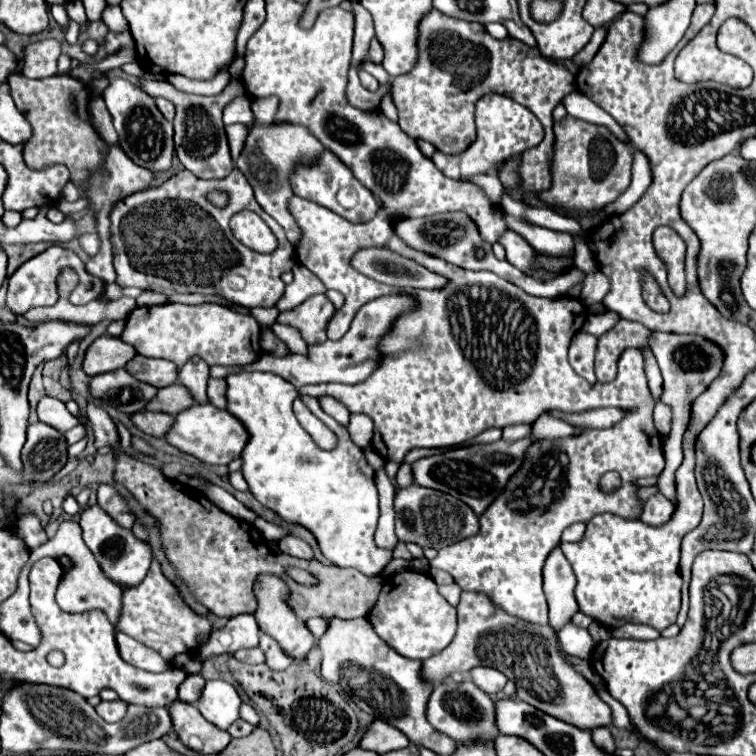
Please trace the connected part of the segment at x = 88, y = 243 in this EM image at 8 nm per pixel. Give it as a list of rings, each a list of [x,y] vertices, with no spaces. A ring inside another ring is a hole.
[[[84,233],[84,235],[80,235],[78,237],[78,241],[80,241],[80,247],[92,257],[92,255],[96,255],[96,251],[98,251],[98,245],[100,245],[100,241],[96,239],[98,235],[94,235],[94,233]]]

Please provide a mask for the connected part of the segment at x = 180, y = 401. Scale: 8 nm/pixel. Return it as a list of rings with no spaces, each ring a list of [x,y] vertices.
[[[174,383],[174,385],[158,389],[156,399],[150,399],[146,411],[160,411],[160,413],[168,413],[168,415],[178,415],[180,411],[188,409],[190,405],[194,405],[194,399],[186,391],[186,387],[182,387],[180,383]]]

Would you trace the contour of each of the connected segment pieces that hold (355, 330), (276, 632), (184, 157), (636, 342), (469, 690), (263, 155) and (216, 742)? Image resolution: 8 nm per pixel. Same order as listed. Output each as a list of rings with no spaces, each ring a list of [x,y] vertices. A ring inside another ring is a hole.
[[[389,295],[380,297],[360,308],[350,325],[350,329],[348,329],[348,335],[344,335],[340,341],[324,341],[324,343],[312,345],[312,347],[308,347],[304,343],[304,339],[300,337],[300,333],[294,327],[274,323],[270,329],[274,331],[274,335],[278,339],[282,339],[288,345],[288,349],[294,355],[276,357],[276,355],[270,355],[270,353],[262,353],[256,363],[242,368],[212,366],[210,367],[210,376],[225,379],[228,375],[241,370],[247,372],[270,372],[288,379],[296,389],[302,387],[302,385],[308,385],[308,383],[348,383],[348,385],[362,383],[362,379],[368,379],[380,367],[380,363],[384,359],[382,353],[380,353],[382,337],[394,327],[398,317],[402,317],[403,313],[415,306],[416,301],[411,296]],[[306,349],[308,349],[306,355],[298,355],[298,353],[304,353]]]
[[[260,575],[258,583],[256,583],[256,597],[258,597],[258,609],[254,613],[258,627],[270,635],[272,639],[276,639],[276,643],[280,643],[282,651],[288,653],[296,663],[306,661],[306,655],[310,653],[310,649],[314,647],[314,637],[312,633],[306,629],[304,621],[300,621],[294,611],[286,605],[286,595],[288,595],[288,587],[284,585],[284,581],[276,575]]]
[[[140,79],[140,85],[148,95],[158,95],[158,97],[164,97],[174,103],[174,107],[176,107],[176,117],[174,117],[176,155],[188,171],[192,171],[200,179],[222,179],[234,169],[234,163],[230,165],[230,149],[228,149],[224,123],[222,123],[222,107],[234,95],[246,95],[246,91],[238,79],[232,79],[226,85],[226,89],[214,97],[188,95],[188,93],[174,89],[170,83],[162,83],[162,81],[142,81]]]
[[[620,319],[608,333],[598,339],[596,351],[596,379],[612,381],[616,377],[616,361],[628,347],[648,345],[648,329],[634,321]]]
[[[466,679],[462,683],[446,681],[444,685],[434,687],[434,691],[428,699],[426,719],[434,729],[438,729],[446,735],[452,735],[452,739],[458,743],[468,743],[472,739],[490,741],[498,735],[498,729],[494,725],[494,701],[484,691],[480,691],[470,679]]]
[[[234,97],[226,107],[224,107],[224,123],[244,123],[248,127],[252,127],[252,131],[248,133],[244,151],[240,153],[236,167],[244,173],[244,177],[248,179],[248,183],[254,189],[256,201],[260,203],[260,207],[274,217],[284,231],[288,241],[295,245],[301,238],[301,231],[294,217],[290,215],[290,199],[294,197],[294,191],[290,187],[290,175],[294,173],[296,167],[304,167],[304,165],[314,165],[320,157],[320,153],[324,151],[322,145],[318,145],[314,135],[308,135],[308,131],[304,131],[300,125],[254,125],[254,117],[250,111],[250,99],[248,97]]]
[[[174,701],[168,711],[172,715],[172,727],[180,741],[198,753],[220,753],[232,739],[226,731],[208,723],[194,705]]]

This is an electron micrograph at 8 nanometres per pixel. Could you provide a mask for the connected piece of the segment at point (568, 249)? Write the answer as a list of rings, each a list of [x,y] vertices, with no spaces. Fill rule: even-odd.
[[[504,215],[506,227],[522,235],[536,251],[546,253],[546,255],[558,255],[558,257],[570,257],[574,249],[574,241],[570,233],[560,233],[552,229],[544,229],[532,223],[526,223],[522,219],[516,219],[512,215]]]

